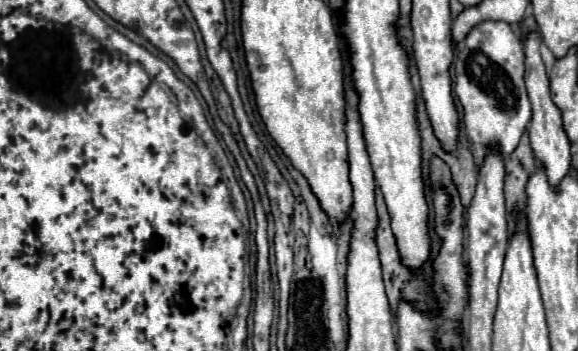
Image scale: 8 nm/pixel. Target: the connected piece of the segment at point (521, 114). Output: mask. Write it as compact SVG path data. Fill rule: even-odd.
M481 22L457 46L453 70L453 90L463 106L463 124L471 142L475 166L481 168L483 160L493 152L509 156L531 120L531 102L523 82L525 66L521 38L507 22Z

